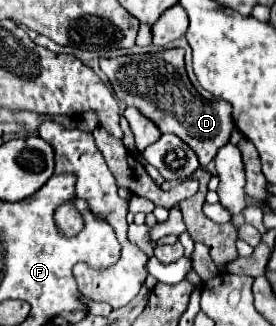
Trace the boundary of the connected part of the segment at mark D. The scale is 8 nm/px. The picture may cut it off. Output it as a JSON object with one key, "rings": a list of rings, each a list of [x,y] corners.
{"rings":[[[184,49],[100,59],[100,69],[126,107],[136,107],[144,117],[152,119],[162,133],[178,135],[196,151],[200,165],[208,165],[218,149],[228,143],[230,131],[234,129],[232,105],[224,101],[206,101],[198,95],[184,69]]]}

